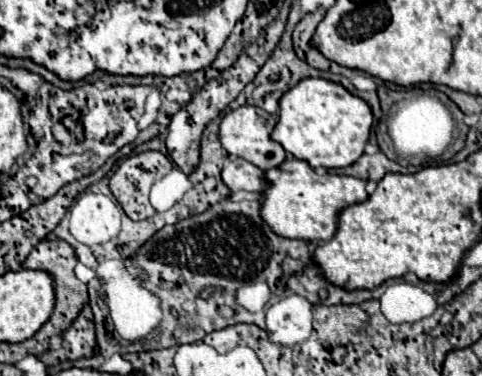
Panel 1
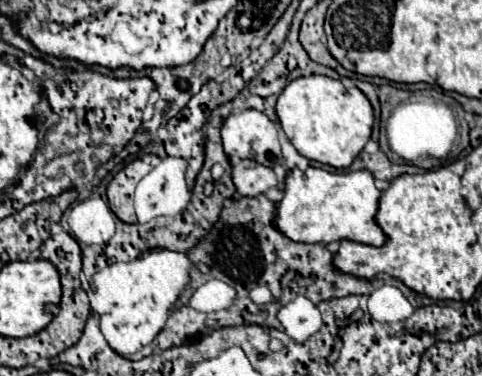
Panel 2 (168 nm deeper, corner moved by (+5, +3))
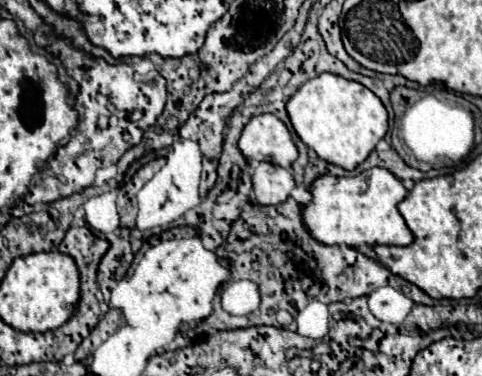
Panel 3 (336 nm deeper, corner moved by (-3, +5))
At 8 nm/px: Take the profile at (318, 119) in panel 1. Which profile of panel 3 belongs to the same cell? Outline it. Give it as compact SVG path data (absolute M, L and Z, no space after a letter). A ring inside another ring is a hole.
M322 73L306 81L290 97L286 111L296 135L314 149L320 159L342 169L360 165L388 129L388 113L382 101L364 85L334 73Z

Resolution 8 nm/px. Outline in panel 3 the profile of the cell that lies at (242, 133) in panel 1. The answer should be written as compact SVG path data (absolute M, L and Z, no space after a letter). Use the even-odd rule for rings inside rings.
M270 113L256 115L248 121L240 135L238 147L246 159L268 161L286 169L298 157L290 131L276 115Z

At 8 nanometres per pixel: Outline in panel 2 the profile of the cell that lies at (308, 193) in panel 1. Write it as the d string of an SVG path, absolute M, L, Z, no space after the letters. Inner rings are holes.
M294 167L286 181L286 195L278 203L278 213L274 225L292 241L300 243L322 243L332 241L358 241L380 247L388 241L380 225L376 223L380 191L374 185L370 171L352 171L352 173L328 173L324 169L308 167L300 171Z

